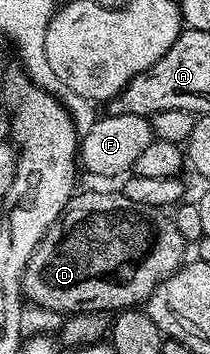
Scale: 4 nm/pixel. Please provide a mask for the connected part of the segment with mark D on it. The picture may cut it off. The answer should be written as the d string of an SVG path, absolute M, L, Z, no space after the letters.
M86 190L82 194L81 191L75 193L74 197L68 200L64 212L54 221L52 228L48 228L48 232L44 236L44 240L36 248L36 252L32 252L32 260L28 260L28 268L25 274L22 275L22 292L27 303L43 306L63 316L93 314L95 312L117 312L119 310L138 308L145 303L151 292L160 283L168 280L168 276L172 276L184 265L188 258L186 250L188 250L188 244L184 240L184 236L180 236L173 217L169 213L163 212L159 207L132 204L132 200L128 200L121 192L109 194L106 190Z

